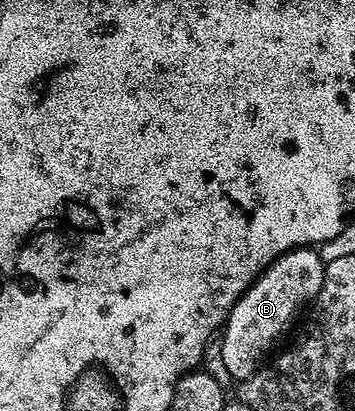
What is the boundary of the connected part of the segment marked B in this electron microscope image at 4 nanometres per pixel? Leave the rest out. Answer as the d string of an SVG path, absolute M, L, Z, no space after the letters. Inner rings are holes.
M315 249L289 250L270 263L263 274L248 287L248 291L236 301L228 314L228 321L222 327L224 339L218 346L222 364L226 364L226 372L230 372L233 380L249 378L260 369L269 357L268 349L275 344L276 337L291 324L292 317L319 294L324 283L325 265Z

